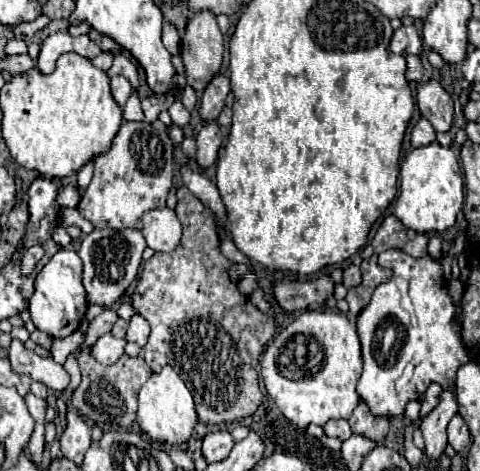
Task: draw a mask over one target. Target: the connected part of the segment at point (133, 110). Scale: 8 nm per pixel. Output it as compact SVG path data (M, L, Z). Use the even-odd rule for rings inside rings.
M136 92L128 98L126 106L124 106L124 120L128 122L146 122L144 118L144 112L142 112L142 106L140 106L140 98L136 96Z

